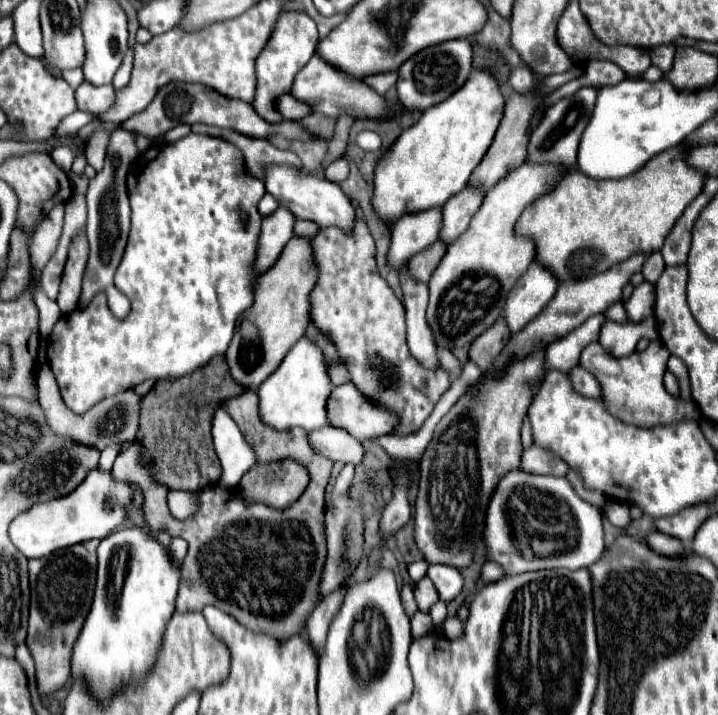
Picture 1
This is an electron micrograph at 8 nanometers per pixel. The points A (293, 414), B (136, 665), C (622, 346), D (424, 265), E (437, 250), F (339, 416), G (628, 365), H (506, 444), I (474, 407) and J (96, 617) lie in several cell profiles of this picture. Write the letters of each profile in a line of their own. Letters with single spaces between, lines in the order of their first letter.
A
B J
C
D E
F
G
H I

